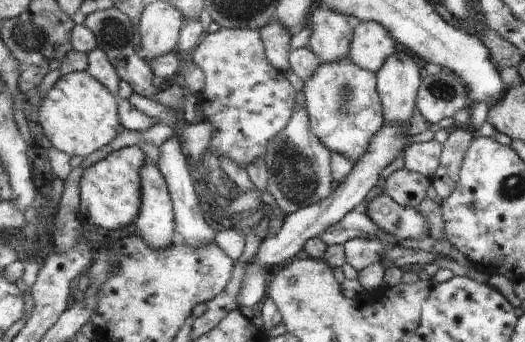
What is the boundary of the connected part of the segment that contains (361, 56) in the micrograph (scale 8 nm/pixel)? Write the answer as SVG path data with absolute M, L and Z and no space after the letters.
M361 21L354 28L353 38L351 38L351 52L349 52L350 60L353 60L361 68L371 70L374 73L379 72L385 65L385 60L391 58L395 52L397 52L397 41L383 24L373 21Z

